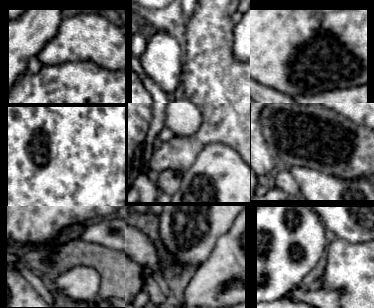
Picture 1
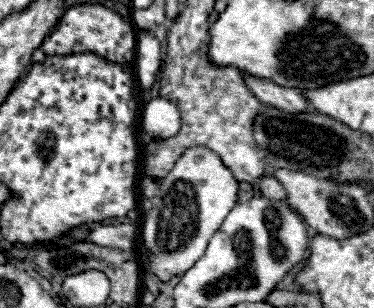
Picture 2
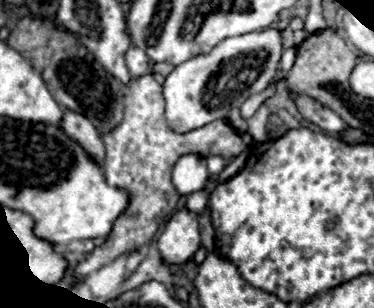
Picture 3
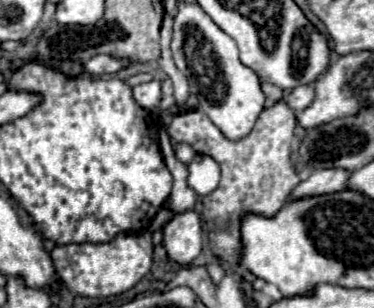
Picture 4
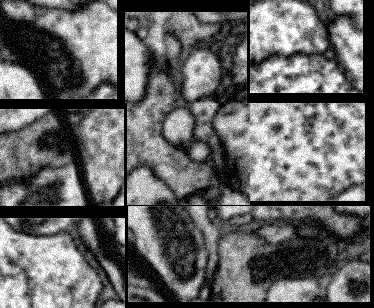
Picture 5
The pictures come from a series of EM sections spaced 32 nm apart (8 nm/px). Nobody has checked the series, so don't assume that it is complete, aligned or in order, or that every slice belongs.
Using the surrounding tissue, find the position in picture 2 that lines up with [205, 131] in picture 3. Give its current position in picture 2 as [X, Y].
[169, 163]

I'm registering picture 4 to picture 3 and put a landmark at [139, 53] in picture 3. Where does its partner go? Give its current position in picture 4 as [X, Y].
[302, 90]

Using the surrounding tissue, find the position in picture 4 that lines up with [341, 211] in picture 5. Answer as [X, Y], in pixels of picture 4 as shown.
[38, 89]

